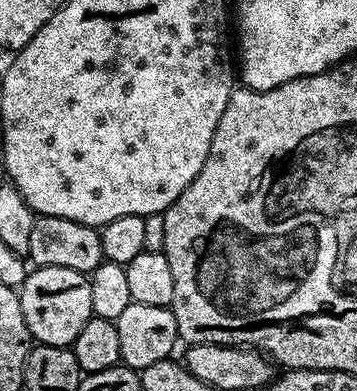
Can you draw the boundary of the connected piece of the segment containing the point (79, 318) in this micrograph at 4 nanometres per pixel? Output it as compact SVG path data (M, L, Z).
M33 267L26 274L19 294L23 305L23 321L27 321L30 336L43 345L72 347L75 337L79 337L83 330L83 325L87 325L87 321L94 318L89 275L84 271Z

